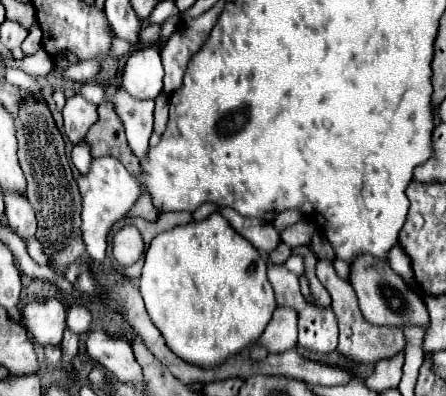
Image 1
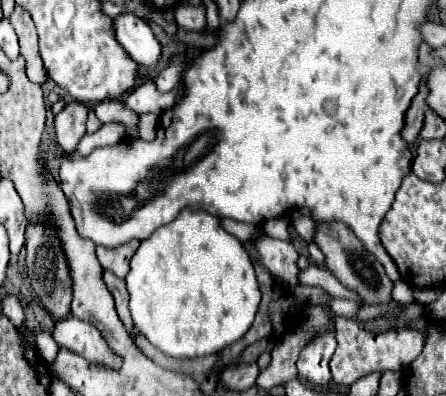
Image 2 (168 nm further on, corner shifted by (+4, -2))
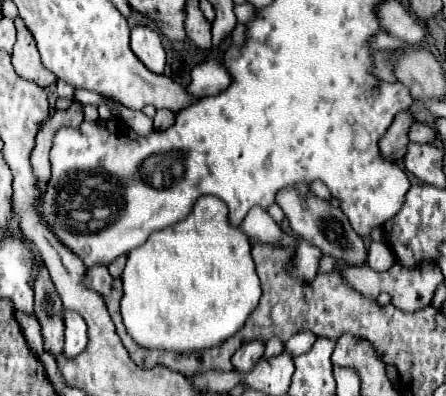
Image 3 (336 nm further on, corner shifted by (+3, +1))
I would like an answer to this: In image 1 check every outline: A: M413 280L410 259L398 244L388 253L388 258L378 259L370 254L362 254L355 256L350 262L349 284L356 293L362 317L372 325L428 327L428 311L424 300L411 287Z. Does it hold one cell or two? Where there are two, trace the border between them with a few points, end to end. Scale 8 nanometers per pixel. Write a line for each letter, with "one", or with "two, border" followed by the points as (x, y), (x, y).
A: two, border (388, 258), (389, 265), (410, 285)

